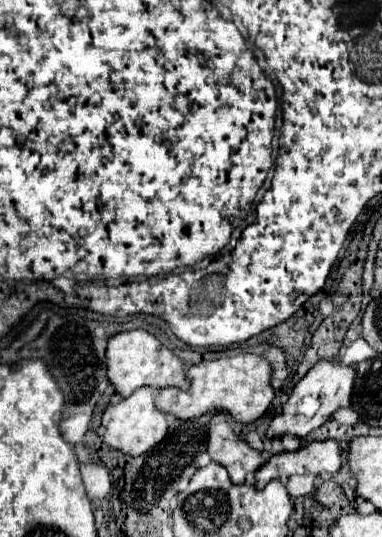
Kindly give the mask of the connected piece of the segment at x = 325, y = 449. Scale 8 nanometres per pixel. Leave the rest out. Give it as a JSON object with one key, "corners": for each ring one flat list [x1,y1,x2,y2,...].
{"corners":[[315,441,293,453,273,455,257,473,255,489,263,489,271,479,287,479,291,475,337,473,341,467,341,451,335,441]]}

